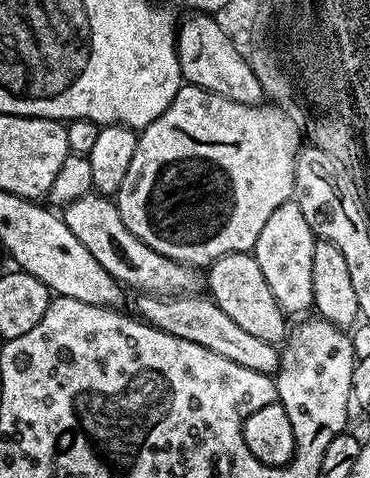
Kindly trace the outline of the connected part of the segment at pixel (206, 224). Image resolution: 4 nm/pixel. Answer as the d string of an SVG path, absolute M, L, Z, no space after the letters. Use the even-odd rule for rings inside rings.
M187 82L181 83L174 102L170 102L170 106L166 106L163 114L154 122L150 122L150 126L146 126L137 135L134 158L130 158L130 170L126 170L126 178L114 197L118 214L122 218L122 222L126 222L126 230L130 230L130 234L134 234L134 238L146 242L146 246L150 246L150 250L158 250L158 254L171 260L177 260L179 264L210 266L215 260L226 254L252 252L258 242L258 234L262 234L262 226L266 226L270 214L274 214L274 210L278 210L278 206L293 199L296 190L296 158L300 155L302 147L299 126L282 109L264 107L260 104L234 102L222 94L214 94L210 90Z

